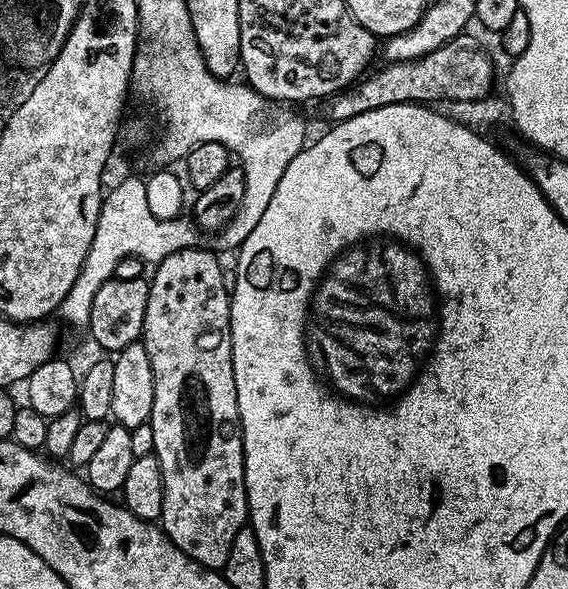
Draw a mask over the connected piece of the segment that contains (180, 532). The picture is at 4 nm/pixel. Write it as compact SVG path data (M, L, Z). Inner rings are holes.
M195 248L172 252L163 262L153 267L154 278L149 279L148 308L144 316L144 328L141 341L145 343L148 356L151 357L152 376L154 377L155 399L152 402L152 412L149 419L152 428L152 444L154 457L160 464L160 472L164 480L164 508L160 519L160 529L183 550L188 557L207 566L210 570L221 571L228 560L229 549L232 548L233 538L239 529L248 522L246 509L246 473L244 472L244 444L242 443L242 421L236 400L236 380L232 368L232 348L230 347L230 296L228 278L222 275L222 266L218 258L210 250Z

